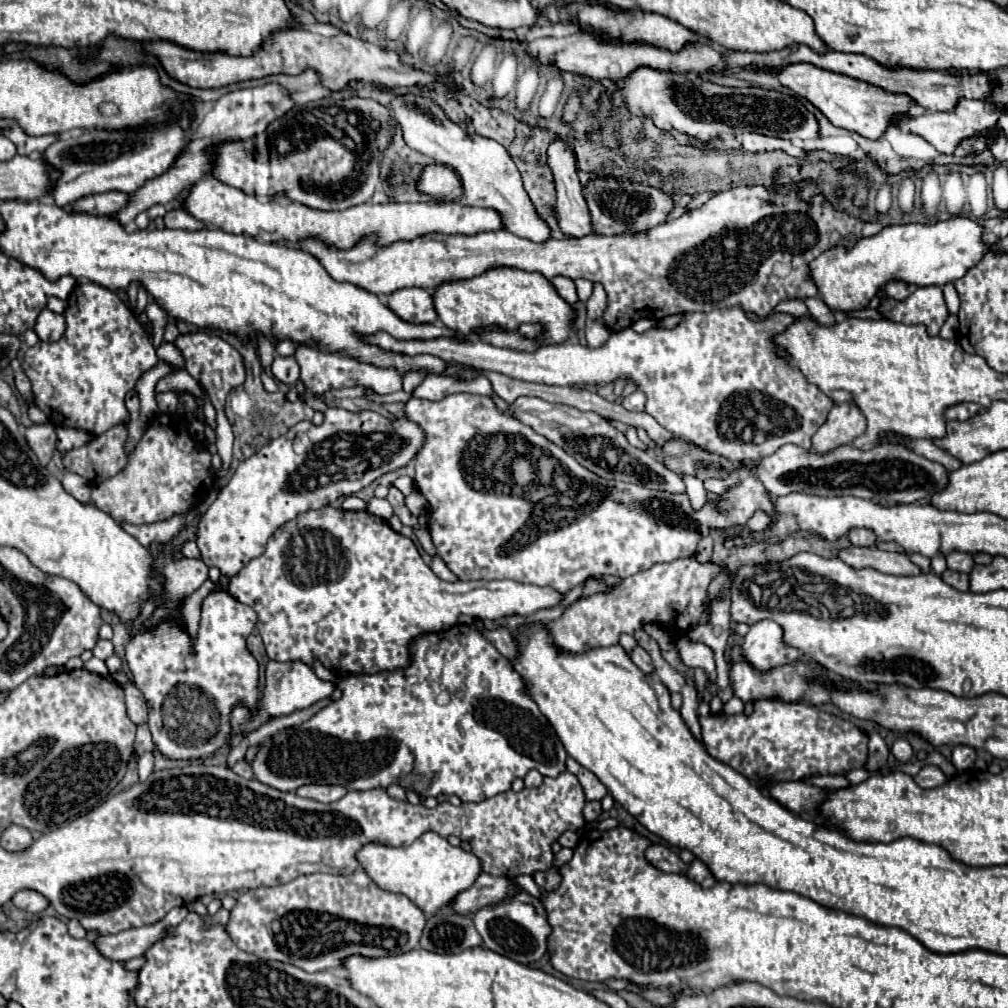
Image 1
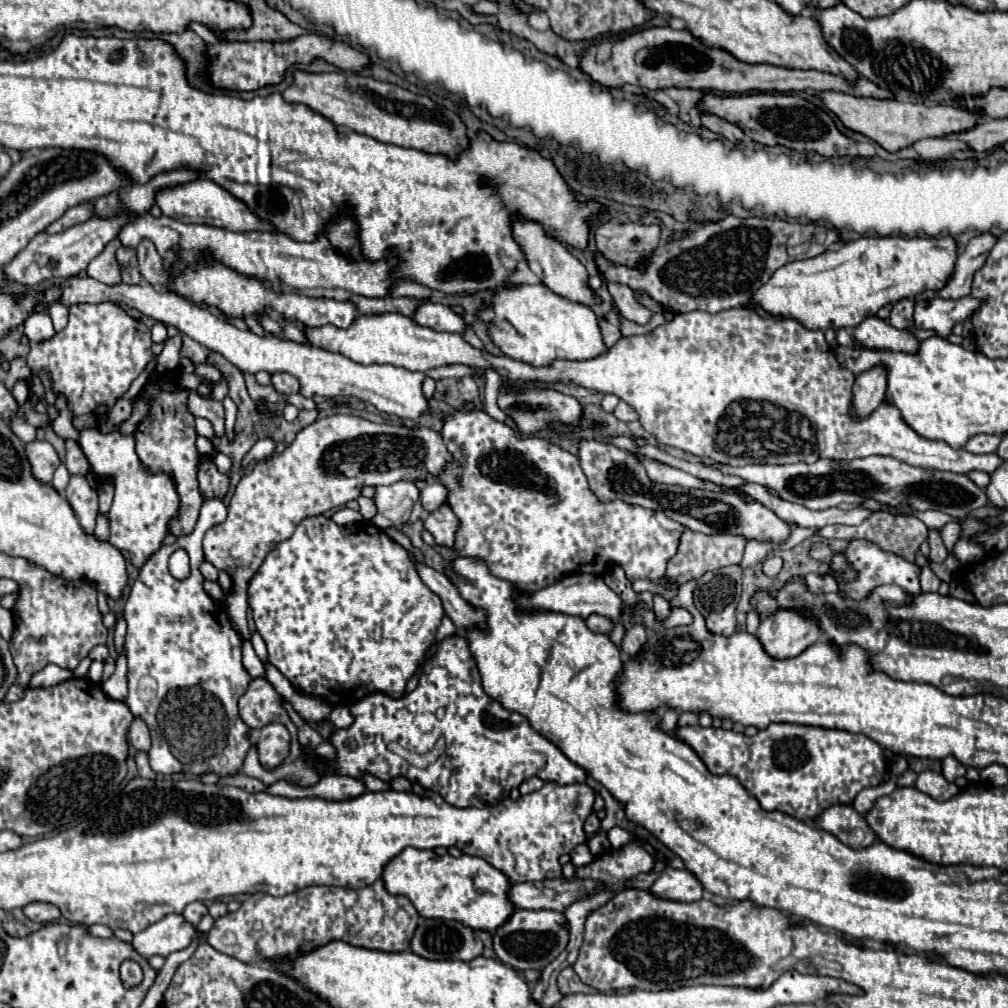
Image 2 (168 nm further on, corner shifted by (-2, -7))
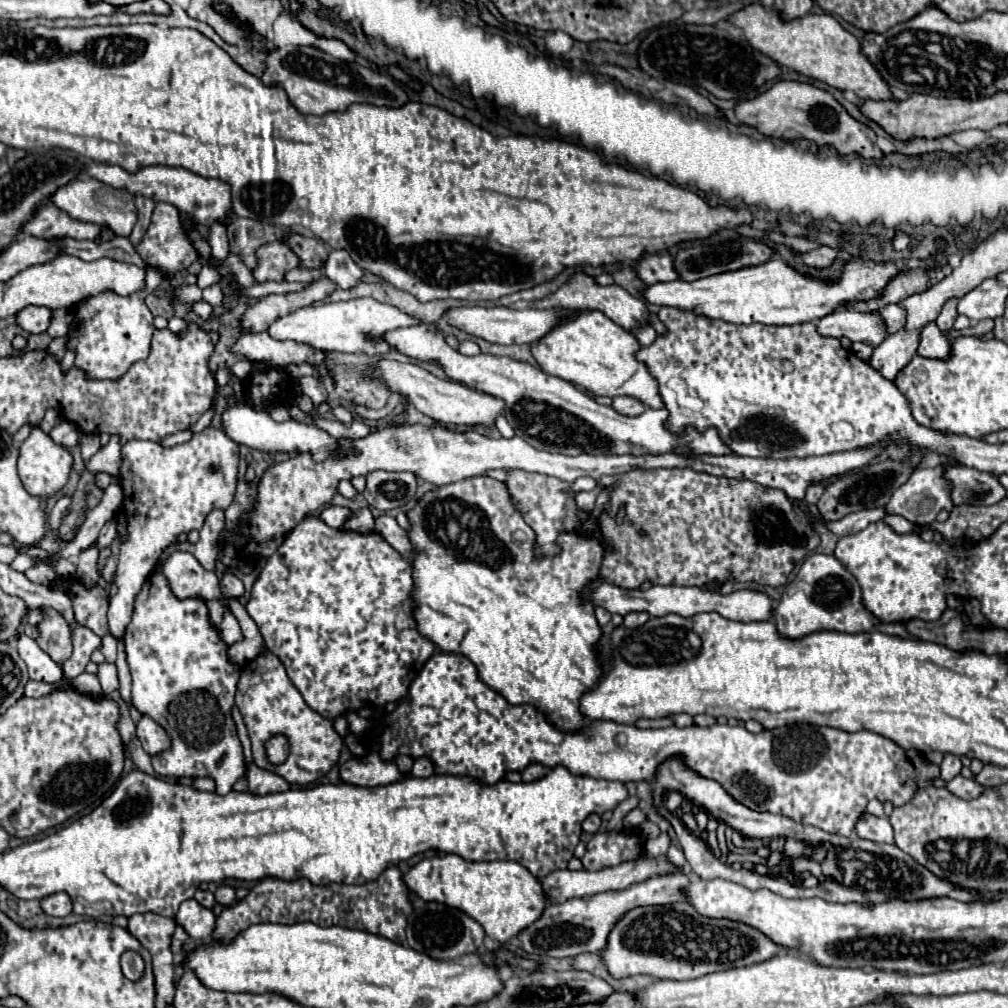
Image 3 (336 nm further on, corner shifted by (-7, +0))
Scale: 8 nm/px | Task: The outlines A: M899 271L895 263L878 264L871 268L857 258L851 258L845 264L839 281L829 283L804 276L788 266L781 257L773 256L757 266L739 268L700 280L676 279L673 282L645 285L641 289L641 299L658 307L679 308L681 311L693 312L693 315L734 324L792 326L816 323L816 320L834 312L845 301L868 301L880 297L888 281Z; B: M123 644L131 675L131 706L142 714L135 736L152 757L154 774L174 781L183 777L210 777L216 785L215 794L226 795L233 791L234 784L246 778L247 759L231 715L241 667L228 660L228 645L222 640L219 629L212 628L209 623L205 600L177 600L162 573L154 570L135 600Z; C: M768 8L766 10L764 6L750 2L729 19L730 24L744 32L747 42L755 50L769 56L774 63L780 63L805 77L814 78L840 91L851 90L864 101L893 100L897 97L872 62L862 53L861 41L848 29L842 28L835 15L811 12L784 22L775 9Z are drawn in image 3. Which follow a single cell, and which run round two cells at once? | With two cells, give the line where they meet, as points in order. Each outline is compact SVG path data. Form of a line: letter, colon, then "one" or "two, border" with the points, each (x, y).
A: one
B: two, border (142, 715), (149, 715), (165, 730), (170, 738), (168, 749), (152, 757)
C: one

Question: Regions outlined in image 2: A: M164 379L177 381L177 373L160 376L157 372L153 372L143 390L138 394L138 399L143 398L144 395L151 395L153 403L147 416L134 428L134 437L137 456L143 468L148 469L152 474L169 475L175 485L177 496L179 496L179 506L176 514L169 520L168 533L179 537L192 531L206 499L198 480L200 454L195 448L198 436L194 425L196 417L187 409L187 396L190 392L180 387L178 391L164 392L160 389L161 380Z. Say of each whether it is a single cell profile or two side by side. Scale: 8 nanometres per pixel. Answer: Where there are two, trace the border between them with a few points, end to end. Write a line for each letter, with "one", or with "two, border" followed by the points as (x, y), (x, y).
A: one

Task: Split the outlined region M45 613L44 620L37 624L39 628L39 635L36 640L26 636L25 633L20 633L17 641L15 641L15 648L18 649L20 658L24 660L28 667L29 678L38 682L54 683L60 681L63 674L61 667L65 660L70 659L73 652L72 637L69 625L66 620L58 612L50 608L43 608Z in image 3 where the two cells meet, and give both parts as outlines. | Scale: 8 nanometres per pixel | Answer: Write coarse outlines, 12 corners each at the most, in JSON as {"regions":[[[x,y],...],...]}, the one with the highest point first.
{"regions":[[[43,608],[35,641],[62,665],[73,652],[70,627]],[[20,633],[14,645],[31,680],[54,683],[65,677],[36,641]]]}

